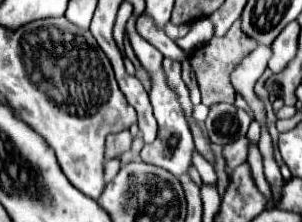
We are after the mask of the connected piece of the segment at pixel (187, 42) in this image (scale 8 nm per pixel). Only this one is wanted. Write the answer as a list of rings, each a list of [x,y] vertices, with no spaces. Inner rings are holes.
[[[203,18],[193,24],[185,39],[179,39],[179,47],[187,49],[187,51],[195,51],[197,47],[206,44],[213,37],[213,25],[209,18]]]

